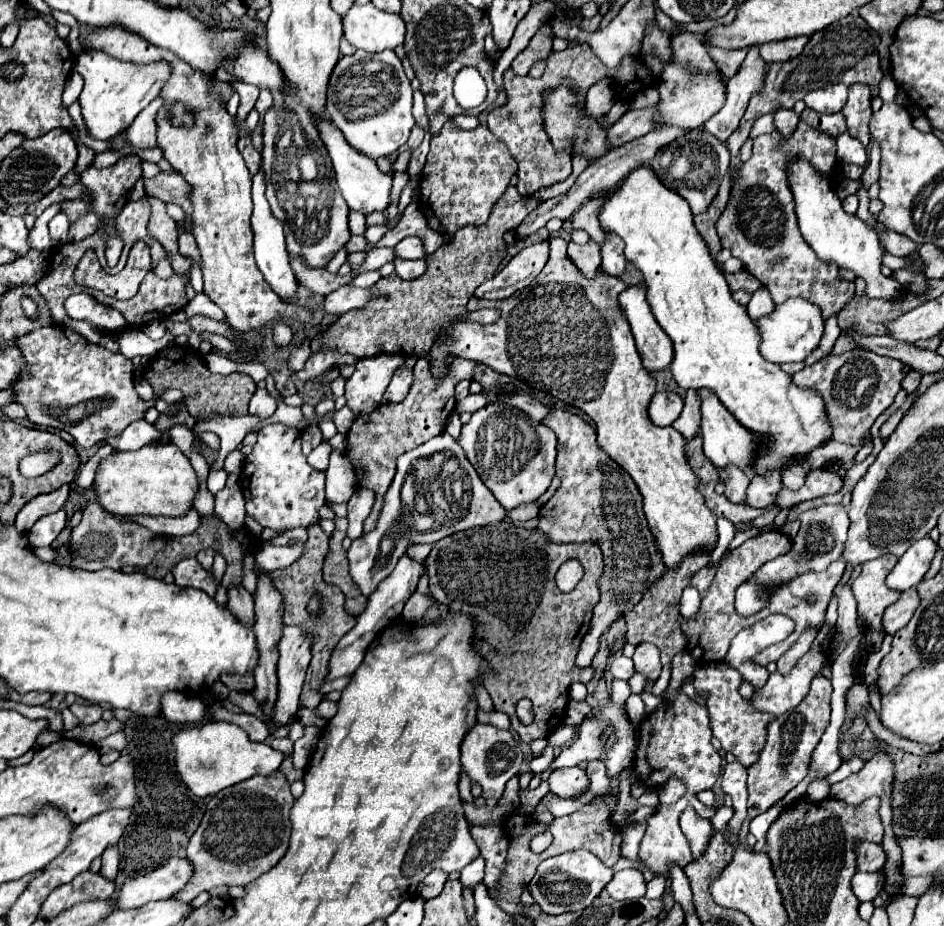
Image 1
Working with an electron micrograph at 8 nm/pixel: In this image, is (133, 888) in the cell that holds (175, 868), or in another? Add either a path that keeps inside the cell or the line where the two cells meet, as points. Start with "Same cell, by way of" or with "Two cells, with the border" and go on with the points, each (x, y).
Same cell, by way of (154, 880)

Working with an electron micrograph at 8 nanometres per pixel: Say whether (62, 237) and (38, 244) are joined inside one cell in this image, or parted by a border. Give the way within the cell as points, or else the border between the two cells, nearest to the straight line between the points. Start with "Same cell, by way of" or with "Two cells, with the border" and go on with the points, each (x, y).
Two cells, with the border (54, 247), (49, 232), (48, 223), (50, 222), (50, 219), (52, 219), (52, 217), (55, 217), (61, 211)

